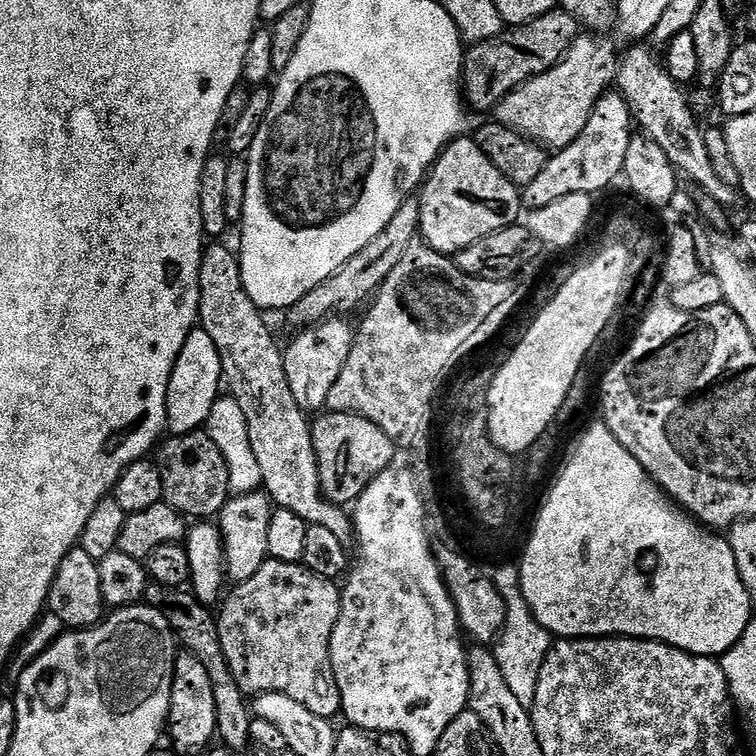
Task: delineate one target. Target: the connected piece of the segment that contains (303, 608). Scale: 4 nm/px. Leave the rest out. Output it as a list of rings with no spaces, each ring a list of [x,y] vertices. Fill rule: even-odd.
[[[270,558],[254,578],[235,585],[231,590],[232,593],[227,593],[228,601],[226,596],[219,605],[218,623],[226,662],[230,662],[230,670],[241,690],[252,698],[263,692],[281,692],[286,694],[286,698],[294,698],[294,702],[302,702],[310,714],[339,717],[340,691],[330,662],[330,638],[340,617],[341,585],[314,574],[303,563],[291,564]]]

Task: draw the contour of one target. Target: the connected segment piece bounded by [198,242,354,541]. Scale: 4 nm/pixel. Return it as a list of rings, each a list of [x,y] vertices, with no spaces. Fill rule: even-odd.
[[[214,242],[207,245],[199,268],[199,323],[201,329],[214,339],[215,348],[219,350],[223,363],[225,383],[231,388],[231,395],[237,400],[249,424],[250,442],[263,480],[263,491],[267,492],[273,505],[298,514],[307,524],[326,526],[334,530],[338,538],[347,541],[353,535],[354,524],[343,507],[334,504],[324,496],[320,487],[319,462],[316,459],[315,442],[312,440],[312,424],[309,417],[301,410],[290,391],[286,379],[283,351],[277,346],[263,316],[263,311],[246,294],[241,282],[241,268],[237,253]]]

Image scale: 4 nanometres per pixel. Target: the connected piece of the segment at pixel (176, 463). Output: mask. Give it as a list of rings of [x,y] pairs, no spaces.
[[[204,430],[188,432],[184,436],[173,435],[168,439],[163,441],[164,449],[162,444],[159,449],[160,457],[158,457],[164,482],[163,503],[183,512],[188,518],[219,517],[232,492],[231,472],[227,468],[227,460],[222,450]]]

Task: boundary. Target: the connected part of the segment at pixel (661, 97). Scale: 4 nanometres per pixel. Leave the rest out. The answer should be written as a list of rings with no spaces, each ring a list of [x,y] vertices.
[[[632,46],[628,53],[623,53],[618,73],[618,91],[628,102],[628,109],[632,111],[632,119],[640,124],[643,131],[662,150],[666,150],[666,158],[676,167],[677,173],[690,176],[696,183],[708,191],[707,195],[717,204],[731,206],[738,200],[738,192],[731,184],[727,184],[714,170],[714,162],[710,162],[710,154],[706,154],[704,132],[696,121],[693,105],[689,97],[684,97],[681,85],[663,63],[656,61],[656,56],[644,46]]]

